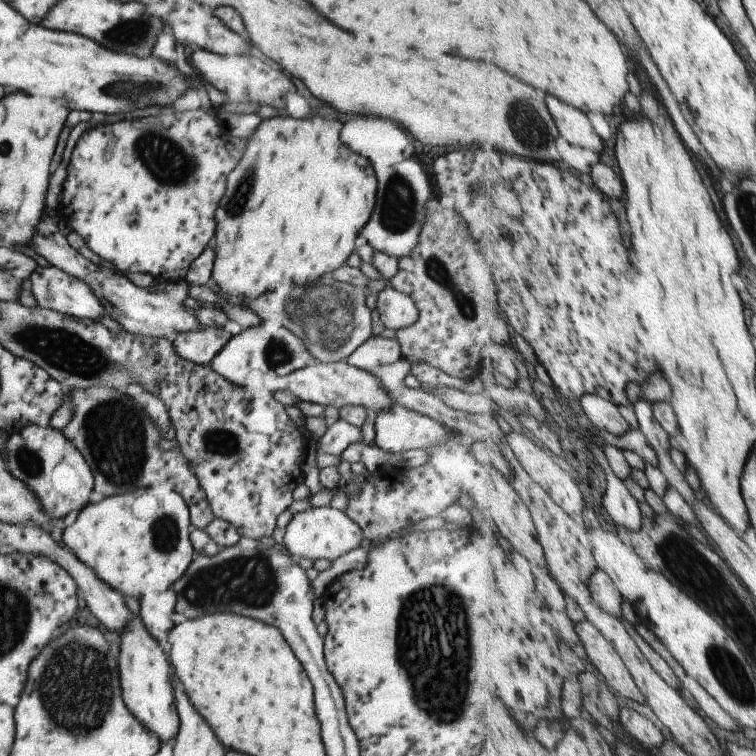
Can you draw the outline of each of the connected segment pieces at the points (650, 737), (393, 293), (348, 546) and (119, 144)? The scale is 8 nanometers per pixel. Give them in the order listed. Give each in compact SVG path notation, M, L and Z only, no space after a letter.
M622 708L621 726L645 747L656 748L658 746L660 748L666 742L664 732L658 724L654 724L650 718L640 714L637 709Z
M386 286L378 292L376 308L385 328L400 330L418 320L415 302L406 293L398 292L392 286Z
M332 506L311 507L298 512L284 528L283 543L292 556L306 560L329 560L333 562L347 552L357 549L362 542L362 531L344 511Z
M207 105L200 110L190 112L170 112L170 114L156 114L156 116L144 116L138 120L122 120L116 124L98 125L84 131L76 142L69 165L67 168L66 180L64 180L64 196L58 204L58 212L63 217L68 228L77 232L88 244L95 256L108 260L114 264L120 274L144 273L150 274L158 282L179 282L184 281L188 269L193 260L196 260L204 248L208 247L214 240L216 209L226 190L226 178L236 168L238 161L234 160L226 146L230 136L227 134L226 126L221 119L208 114Z

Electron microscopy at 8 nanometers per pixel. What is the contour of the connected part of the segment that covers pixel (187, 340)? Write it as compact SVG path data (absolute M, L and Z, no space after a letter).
M201 326L200 330L177 333L172 342L180 358L194 364L210 365L211 360L230 339L231 334L226 326Z

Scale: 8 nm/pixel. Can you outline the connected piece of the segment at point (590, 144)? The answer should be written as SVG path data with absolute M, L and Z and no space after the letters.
M546 96L546 100L548 100L550 114L556 116L562 137L574 146L601 153L604 138L600 136L602 130L598 132L592 118L590 118L592 112L587 113L578 106L570 106L556 96Z

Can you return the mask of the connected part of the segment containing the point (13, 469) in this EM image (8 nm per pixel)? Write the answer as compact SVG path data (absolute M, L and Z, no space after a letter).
M34 424L18 425L9 434L1 455L8 472L36 494L43 512L50 518L62 520L66 514L82 510L89 503L90 492L94 488L92 469L61 430Z

